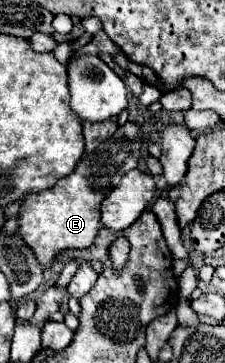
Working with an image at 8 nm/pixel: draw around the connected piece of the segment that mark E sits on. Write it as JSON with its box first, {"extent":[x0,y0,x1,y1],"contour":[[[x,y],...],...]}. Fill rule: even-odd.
{"extent":[16,122,140,270],"contour":[[[128,122],[120,126],[110,140],[100,144],[96,152],[82,158],[78,166],[70,172],[70,176],[64,176],[60,182],[56,182],[54,188],[24,196],[22,218],[18,220],[16,234],[24,240],[24,244],[28,244],[28,248],[44,270],[52,268],[60,252],[88,248],[94,242],[98,230],[102,228],[100,204],[104,196],[120,182],[120,178],[128,170],[138,166],[140,148],[140,126]]]}

